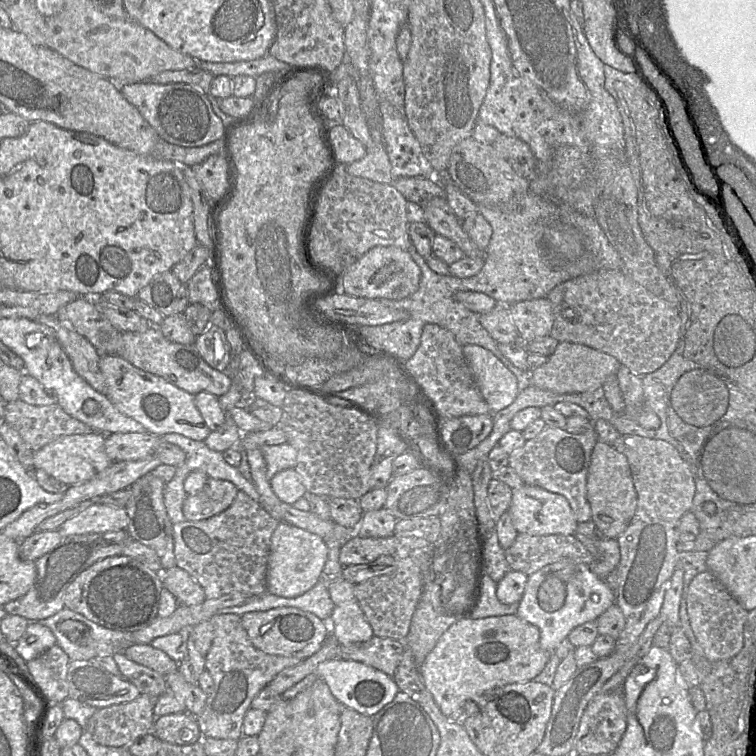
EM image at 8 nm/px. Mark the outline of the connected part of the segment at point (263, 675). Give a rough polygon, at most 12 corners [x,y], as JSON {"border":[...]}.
{"border":[[217,613],[203,737],[239,740],[253,698],[304,660],[255,648],[239,615]]}

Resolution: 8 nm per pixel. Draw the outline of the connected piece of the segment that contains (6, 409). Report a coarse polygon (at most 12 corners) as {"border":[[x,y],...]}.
{"border":[[56,403],[1,405],[4,422],[32,451],[89,426]]}

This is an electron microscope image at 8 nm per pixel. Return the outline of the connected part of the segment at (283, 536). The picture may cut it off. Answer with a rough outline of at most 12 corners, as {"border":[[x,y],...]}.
{"border":[[279,522],[267,593],[294,598],[321,577],[321,537]]}

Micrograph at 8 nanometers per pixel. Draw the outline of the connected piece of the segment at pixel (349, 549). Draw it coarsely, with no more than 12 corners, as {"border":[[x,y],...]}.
{"border":[[355,535],[341,546],[342,566],[367,564],[382,555],[399,554],[394,535]]}

